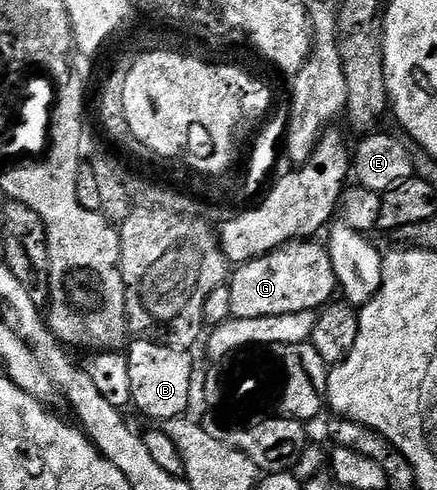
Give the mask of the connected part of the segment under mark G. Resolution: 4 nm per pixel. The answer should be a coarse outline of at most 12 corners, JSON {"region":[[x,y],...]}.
{"region":[[286,242],[229,275],[230,316],[318,312],[330,251]]}

